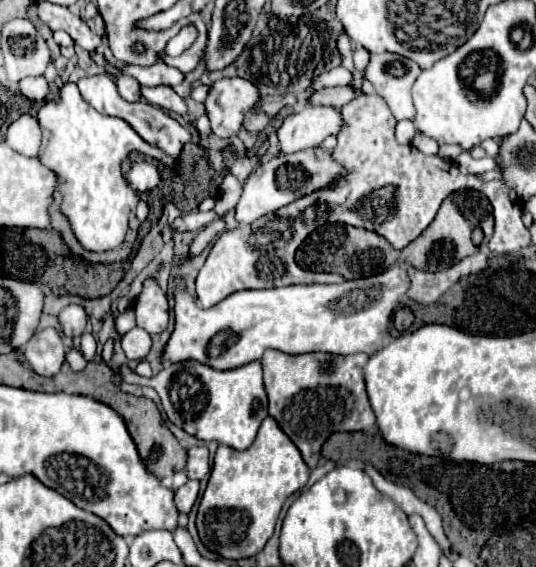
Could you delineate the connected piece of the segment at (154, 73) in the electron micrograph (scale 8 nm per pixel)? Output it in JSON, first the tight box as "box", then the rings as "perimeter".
{"box":[124,57,184,87],"perimeter":[[[162,57],[152,67],[128,65],[128,67],[124,67],[124,73],[136,77],[142,85],[148,85],[148,87],[152,87],[152,85],[172,85],[172,87],[176,87],[184,81],[184,75],[178,69],[166,65],[162,61]]]}

